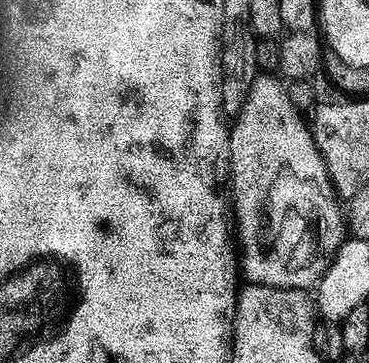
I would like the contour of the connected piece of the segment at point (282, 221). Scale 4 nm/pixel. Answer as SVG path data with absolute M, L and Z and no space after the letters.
M260 75L255 78L253 87L249 89L249 99L245 101L238 116L233 119L229 129L229 155L231 156L231 167L229 170L229 197L233 202L233 215L239 219L240 231L237 231L237 239L243 243L244 257L241 257L241 273L247 276L246 280L253 285L264 285L265 287L281 287L282 289L306 289L310 290L323 276L327 265L333 259L335 252L339 250L339 244L345 239L345 213L337 200L337 194L331 186L329 173L321 155L315 147L311 130L304 114L293 103L287 94L287 85L278 76Z

